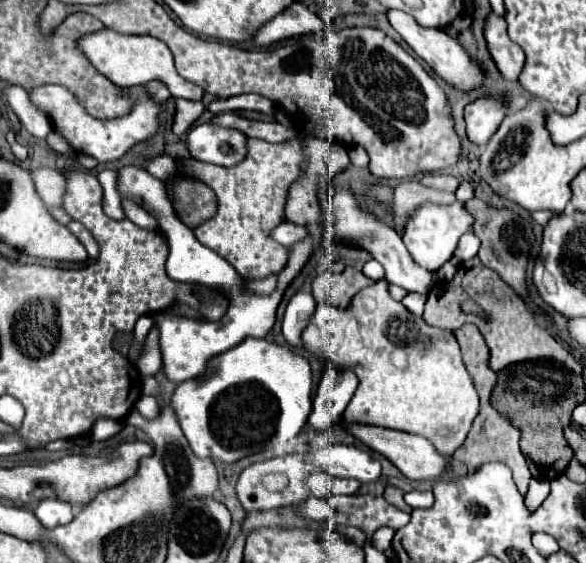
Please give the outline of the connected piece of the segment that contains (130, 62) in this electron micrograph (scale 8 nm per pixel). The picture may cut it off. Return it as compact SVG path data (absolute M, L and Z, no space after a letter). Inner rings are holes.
M105 28L101 32L85 36L85 40L79 42L79 46L81 46L81 52L91 60L91 64L99 72L121 88L141 86L149 80L161 80L161 82L167 84L169 92L175 98L201 100L201 96L203 96L203 90L199 86L183 80L177 74L169 48L157 38L151 38L151 36L123 36L123 34L117 34L117 32L111 32L109 28Z

